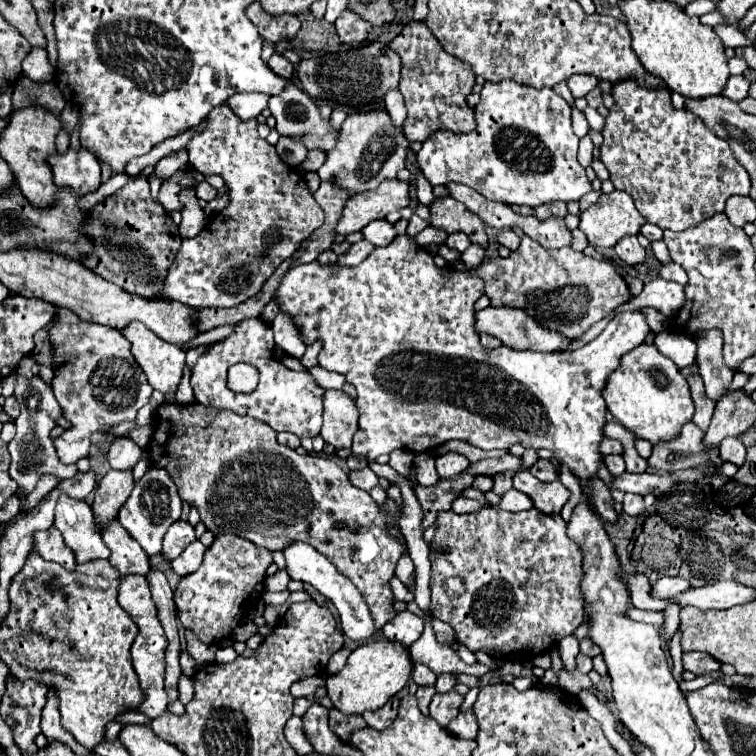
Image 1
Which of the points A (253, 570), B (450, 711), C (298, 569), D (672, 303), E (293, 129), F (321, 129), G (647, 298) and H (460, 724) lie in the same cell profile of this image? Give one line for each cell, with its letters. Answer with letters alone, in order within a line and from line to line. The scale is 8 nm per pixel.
A
B
C
D G
E F
H

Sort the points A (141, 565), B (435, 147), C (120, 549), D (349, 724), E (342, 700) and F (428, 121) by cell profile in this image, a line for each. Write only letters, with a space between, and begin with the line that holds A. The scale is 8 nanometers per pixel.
A C
B
D
E
F

